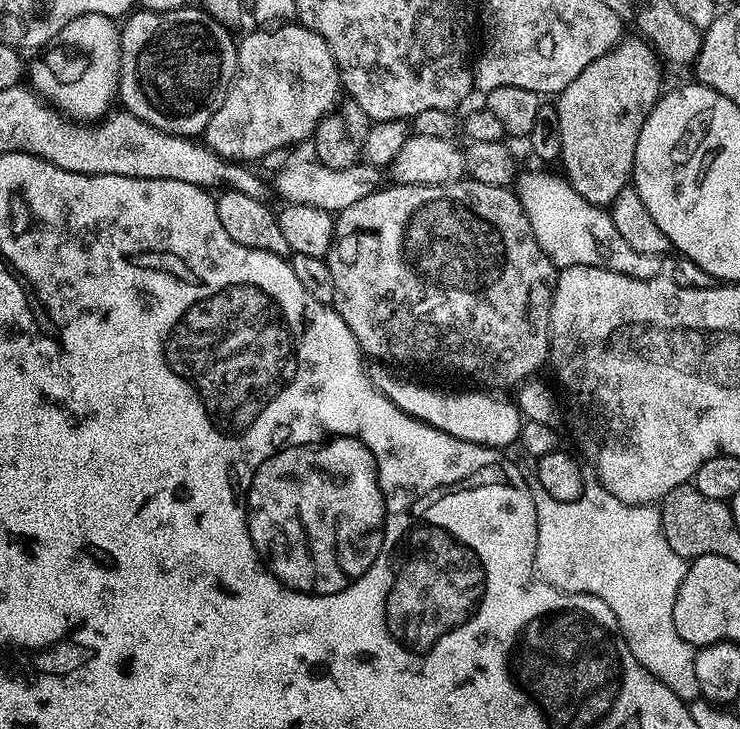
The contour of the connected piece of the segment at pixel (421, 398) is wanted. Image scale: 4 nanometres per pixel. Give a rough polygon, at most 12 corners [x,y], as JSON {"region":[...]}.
{"region":[[380,362],[368,379],[424,424],[483,448],[520,439],[519,407],[488,392],[403,384]]}

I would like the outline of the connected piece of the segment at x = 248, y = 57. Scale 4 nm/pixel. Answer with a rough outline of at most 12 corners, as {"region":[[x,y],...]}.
{"region":[[260,26],[203,143],[260,162],[311,141],[341,103],[330,46]]}

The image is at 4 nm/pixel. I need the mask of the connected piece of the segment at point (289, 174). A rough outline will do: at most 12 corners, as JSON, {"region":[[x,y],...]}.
{"region":[[289,163],[274,192],[338,214],[380,191],[381,169]]}

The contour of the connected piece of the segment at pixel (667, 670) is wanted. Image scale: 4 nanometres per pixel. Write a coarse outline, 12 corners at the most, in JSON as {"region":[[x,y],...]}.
{"region":[[524,472],[536,575],[614,610],[639,664],[691,702],[674,630],[688,564],[660,509],[599,482],[574,502]]}

